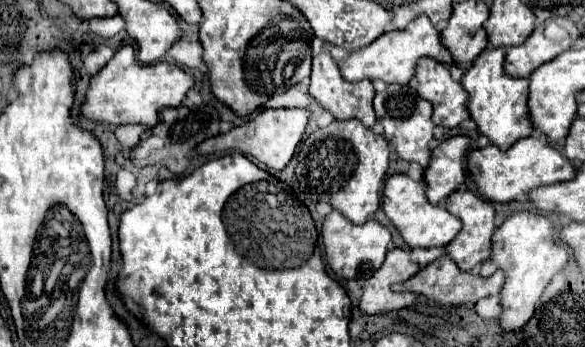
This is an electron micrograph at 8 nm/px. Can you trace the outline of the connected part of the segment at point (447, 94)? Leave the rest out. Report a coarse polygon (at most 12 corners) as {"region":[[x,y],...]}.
{"region":[[421,59],[417,93],[433,103],[433,123],[469,119],[469,95],[449,67]]}

